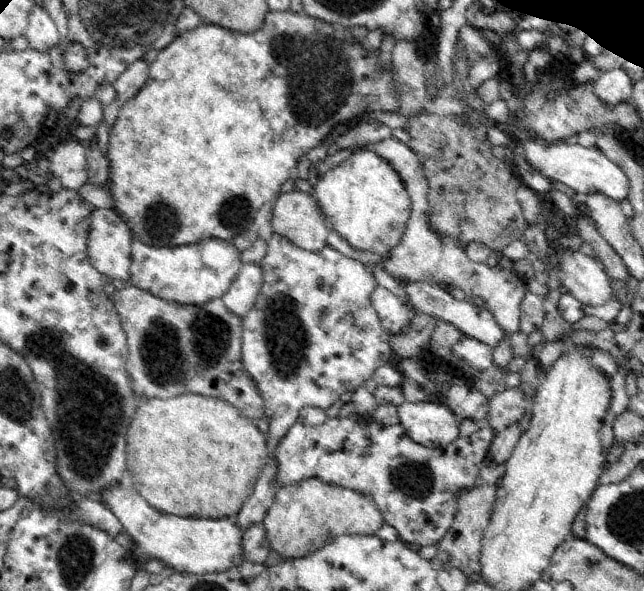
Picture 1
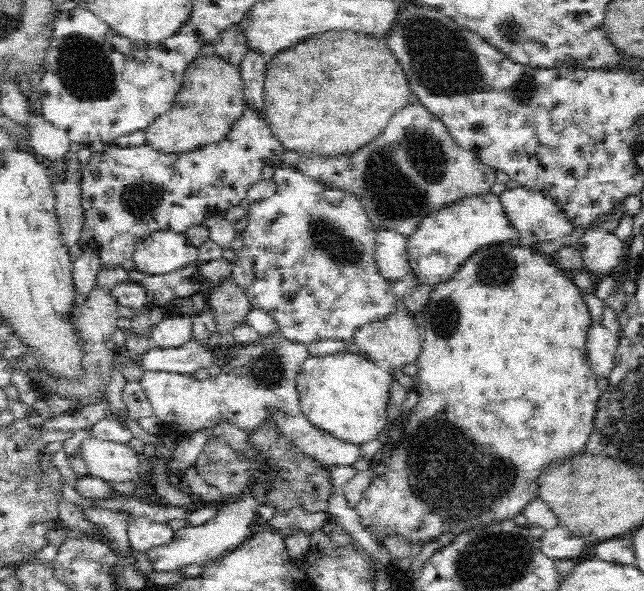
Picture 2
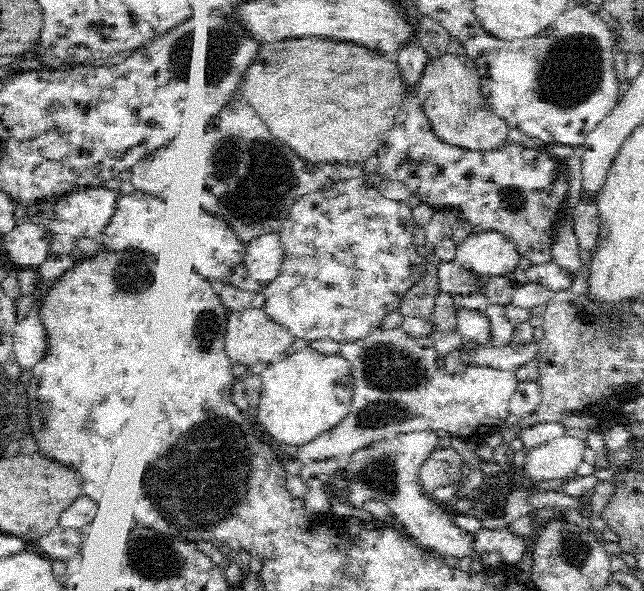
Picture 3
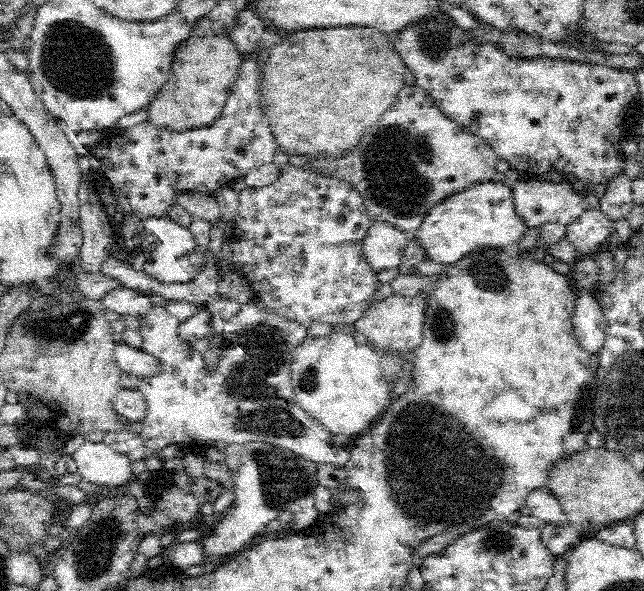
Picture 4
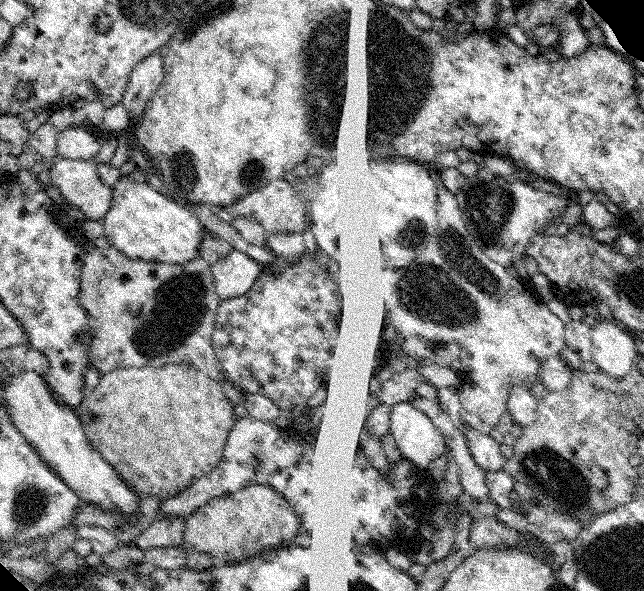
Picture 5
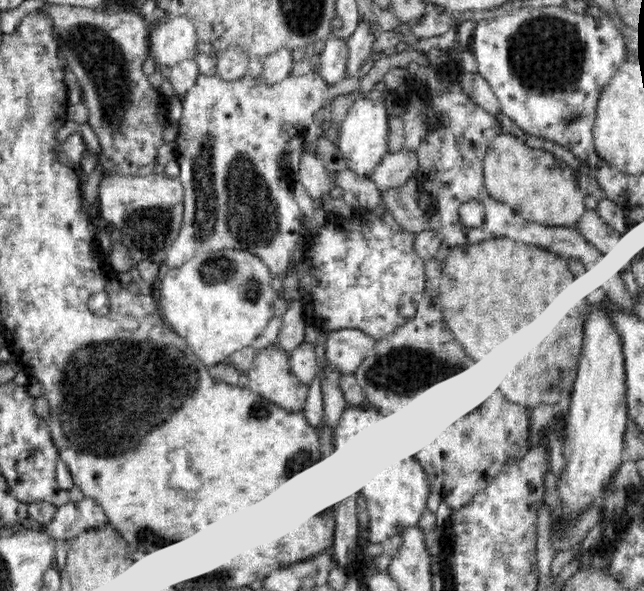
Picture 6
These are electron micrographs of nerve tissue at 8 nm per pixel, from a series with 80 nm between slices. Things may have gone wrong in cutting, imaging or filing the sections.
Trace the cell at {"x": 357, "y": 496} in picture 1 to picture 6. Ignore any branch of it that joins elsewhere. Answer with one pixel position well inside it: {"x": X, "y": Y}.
{"x": 541, "y": 189}

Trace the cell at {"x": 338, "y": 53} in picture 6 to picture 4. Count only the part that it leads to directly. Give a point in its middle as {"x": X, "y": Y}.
{"x": 123, "y": 301}

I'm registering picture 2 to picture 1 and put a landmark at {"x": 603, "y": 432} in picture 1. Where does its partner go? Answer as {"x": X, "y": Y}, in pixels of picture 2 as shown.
{"x": 14, "y": 349}

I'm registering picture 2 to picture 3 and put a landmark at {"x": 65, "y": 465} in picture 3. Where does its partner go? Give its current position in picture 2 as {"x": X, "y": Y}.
{"x": 561, "y": 468}

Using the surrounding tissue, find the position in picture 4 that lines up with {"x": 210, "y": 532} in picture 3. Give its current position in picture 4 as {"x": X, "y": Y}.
{"x": 432, "y": 520}

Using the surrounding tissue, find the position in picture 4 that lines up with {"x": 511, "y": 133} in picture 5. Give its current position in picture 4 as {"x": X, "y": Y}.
{"x": 315, "y": 549}

